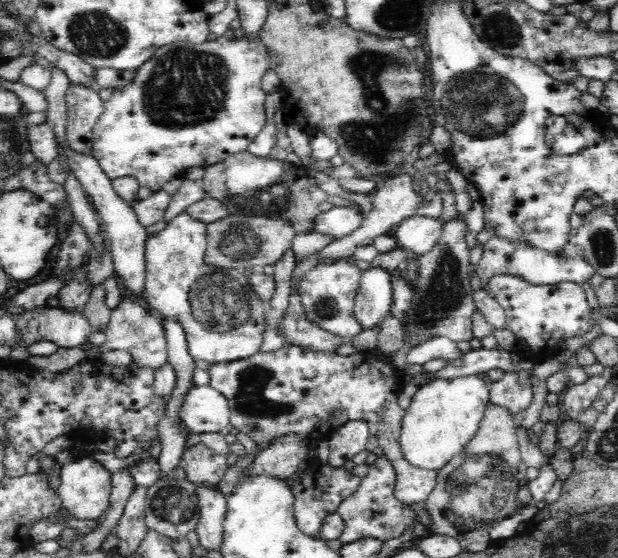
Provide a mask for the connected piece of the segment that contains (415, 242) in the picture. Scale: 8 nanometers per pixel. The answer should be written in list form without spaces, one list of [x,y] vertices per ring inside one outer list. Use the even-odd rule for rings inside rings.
[[[416,213],[399,222],[391,235],[395,237],[399,248],[423,255],[438,242],[442,231],[440,219]]]

